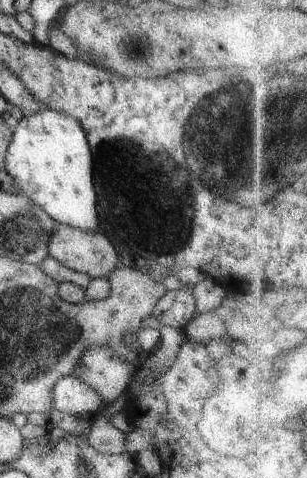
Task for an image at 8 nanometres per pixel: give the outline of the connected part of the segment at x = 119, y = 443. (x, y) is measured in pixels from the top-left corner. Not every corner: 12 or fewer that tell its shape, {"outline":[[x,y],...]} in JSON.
{"outline":[[96,415],[87,443],[101,454],[125,452],[125,434]]}

